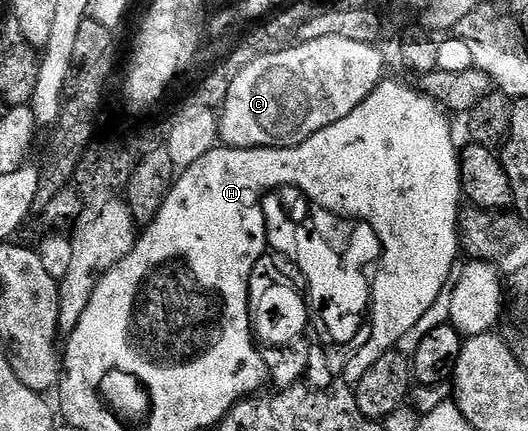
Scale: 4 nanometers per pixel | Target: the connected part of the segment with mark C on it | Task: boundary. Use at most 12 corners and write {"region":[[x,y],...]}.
{"region":[[376,44],[256,56],[219,109],[219,143],[293,148],[385,79]]}

